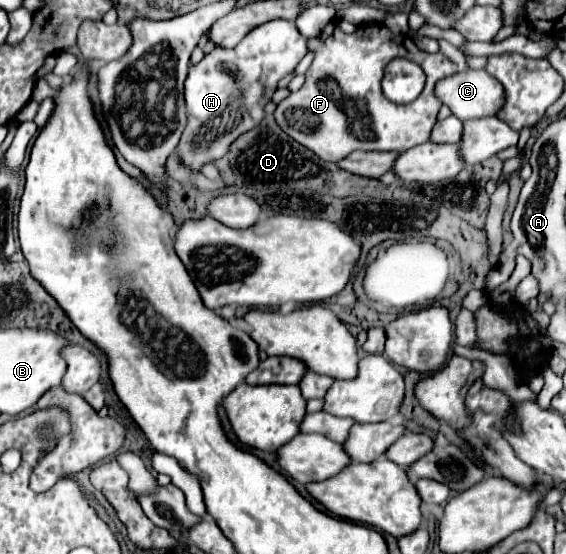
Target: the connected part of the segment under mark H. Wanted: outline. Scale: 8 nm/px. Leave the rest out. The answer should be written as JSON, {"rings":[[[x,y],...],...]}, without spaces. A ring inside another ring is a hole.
{"rings":[[[274,19],[252,29],[234,49],[214,49],[198,65],[192,65],[184,89],[188,125],[178,143],[182,161],[198,171],[204,163],[224,157],[234,137],[262,121],[264,105],[270,103],[278,81],[294,71],[306,53],[306,39],[294,21]]]}

